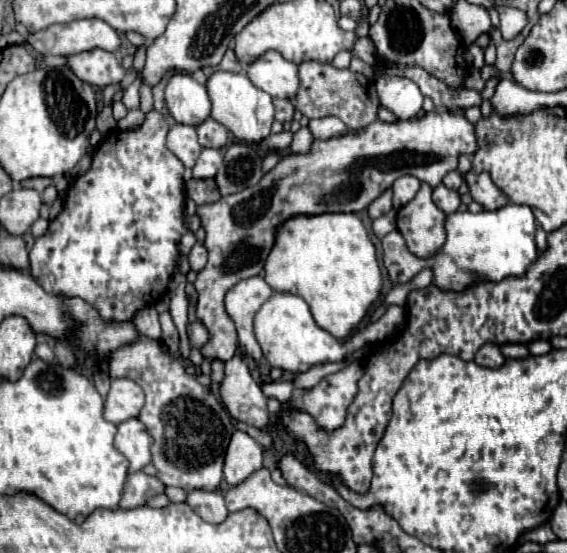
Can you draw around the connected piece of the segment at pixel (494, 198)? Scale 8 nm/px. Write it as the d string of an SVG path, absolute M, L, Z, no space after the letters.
M470 171L464 179L470 187L470 193L474 195L474 201L484 205L486 211L496 211L496 209L500 209L500 205L508 203L508 197L492 183L488 173L476 175L474 171Z

